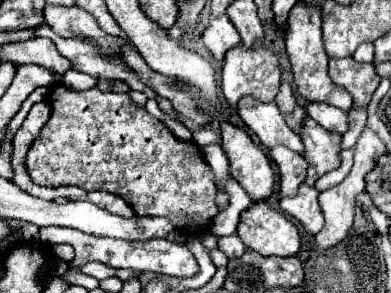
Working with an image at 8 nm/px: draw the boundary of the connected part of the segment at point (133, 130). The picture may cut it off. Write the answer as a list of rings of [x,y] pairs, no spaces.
[[[54,85],[48,103],[52,105],[52,115],[26,155],[26,171],[36,185],[76,185],[84,191],[108,191],[120,195],[132,209],[136,209],[136,215],[164,215],[172,219],[176,229],[190,227],[188,233],[198,233],[198,229],[204,233],[208,229],[220,209],[214,201],[216,187],[212,185],[212,173],[208,173],[208,165],[204,165],[198,145],[176,139],[162,121],[154,119],[146,107],[136,105],[128,93],[100,93],[96,87],[74,91],[64,85]]]

